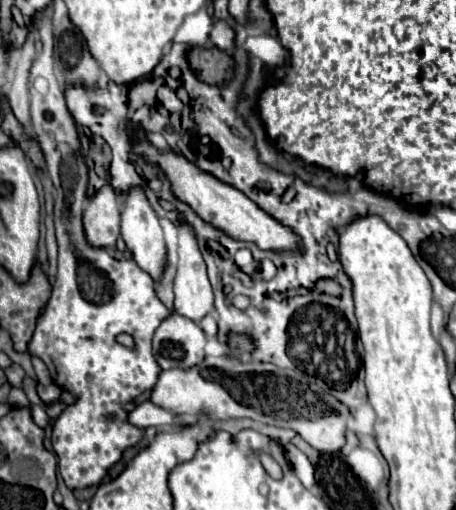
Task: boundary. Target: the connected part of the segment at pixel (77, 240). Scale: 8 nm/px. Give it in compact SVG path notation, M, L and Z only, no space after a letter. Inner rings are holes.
M38 67L32 73L32 83L36 77L44 77L46 87L30 87L30 113L56 189L54 225L58 239L58 275L46 311L38 317L28 349L46 363L52 381L76 397L76 403L68 405L52 425L52 447L58 455L60 475L66 487L74 491L100 485L108 469L122 459L122 453L142 441L144 429L128 425L128 411L124 405L146 389L152 389L156 377L162 373L152 355L152 337L170 311L156 297L152 277L132 259L114 259L106 249L88 245L82 231L82 211L88 199L88 169L80 153L76 123L52 71L40 73L42 69ZM118 333L132 335L136 349L120 345L116 341ZM110 415L114 417L112 421L108 421Z

